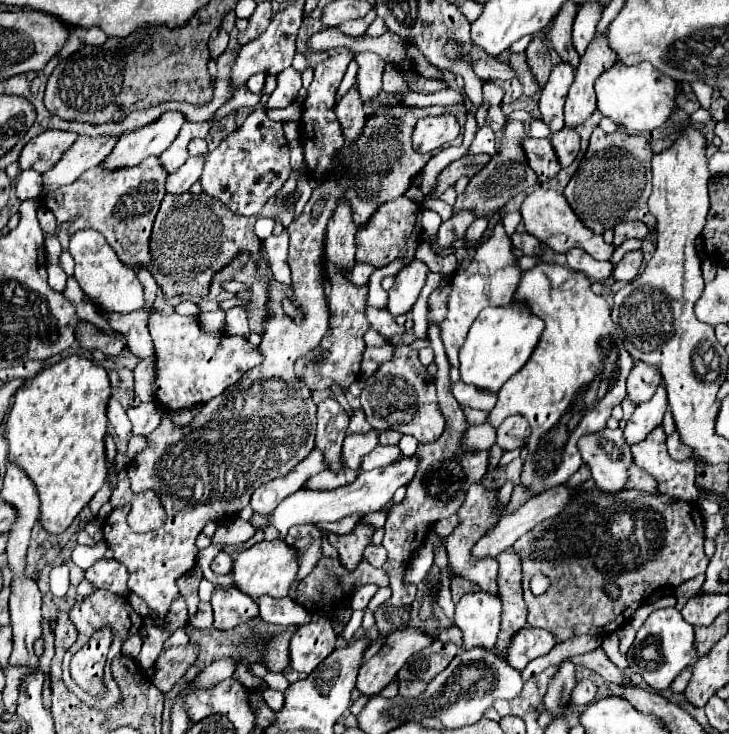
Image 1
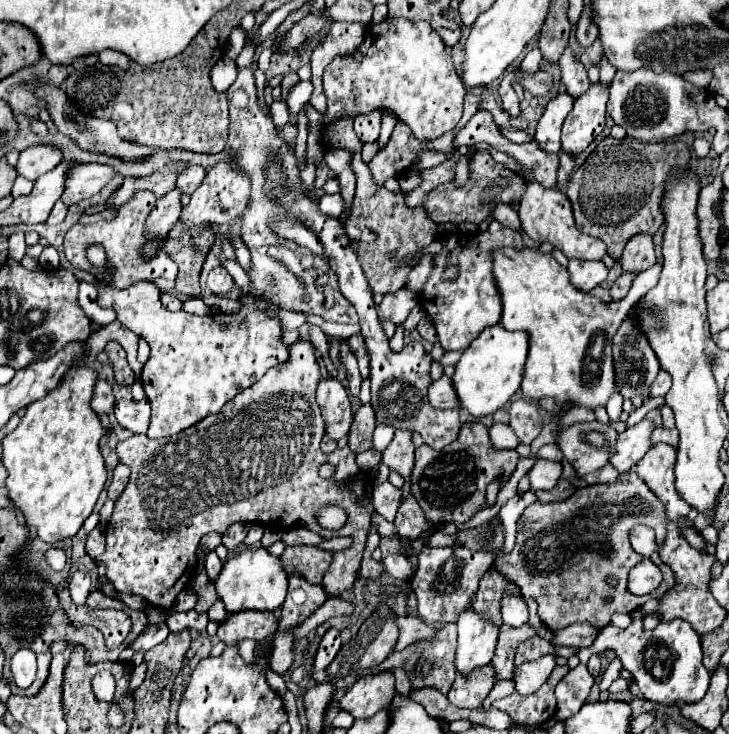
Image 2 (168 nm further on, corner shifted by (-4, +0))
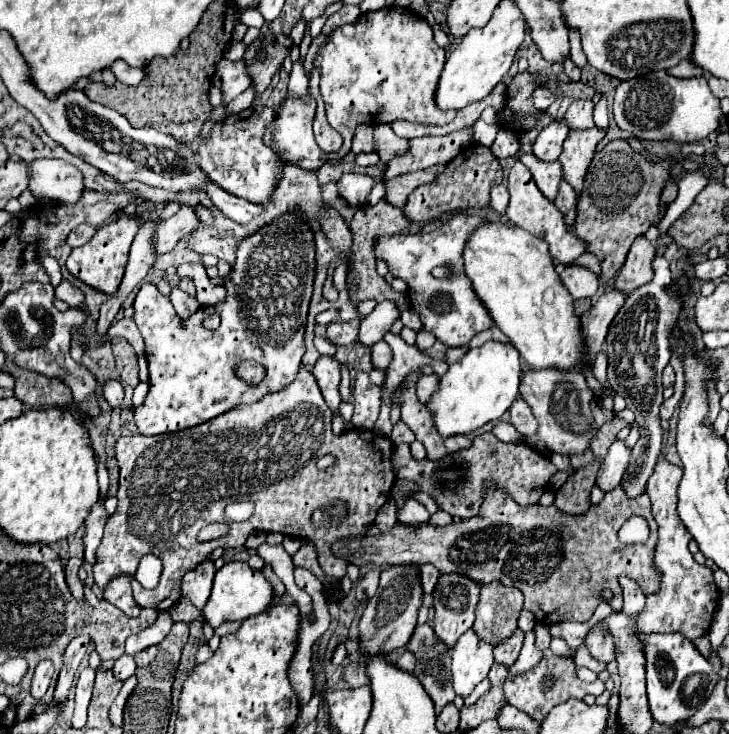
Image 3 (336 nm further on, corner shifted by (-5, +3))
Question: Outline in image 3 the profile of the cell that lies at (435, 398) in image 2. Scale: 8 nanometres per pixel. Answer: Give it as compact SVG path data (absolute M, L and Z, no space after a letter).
M420 375L420 379L416 381L416 395L420 403L426 403L432 397L432 391L436 391L436 383L436 375Z

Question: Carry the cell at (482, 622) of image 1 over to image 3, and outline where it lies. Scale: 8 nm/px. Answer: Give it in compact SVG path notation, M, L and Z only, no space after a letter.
M466 631L456 647L450 651L452 655L452 681L454 691L460 697L468 697L474 687L488 677L488 671L494 663L492 647L484 643L474 631Z

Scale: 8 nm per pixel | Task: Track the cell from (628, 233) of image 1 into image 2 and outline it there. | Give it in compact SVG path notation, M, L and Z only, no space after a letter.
M635 234L625 244L623 256L619 262L621 262L623 270L629 270L629 272L643 272L643 270L651 268L657 262L651 234Z

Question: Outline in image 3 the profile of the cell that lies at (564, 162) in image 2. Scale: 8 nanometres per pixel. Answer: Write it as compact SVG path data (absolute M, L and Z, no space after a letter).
M564 181L560 183L560 191L558 191L554 205L564 213L566 227L572 229L574 219L576 219L576 193L572 193L572 187L568 187L568 183L564 183Z

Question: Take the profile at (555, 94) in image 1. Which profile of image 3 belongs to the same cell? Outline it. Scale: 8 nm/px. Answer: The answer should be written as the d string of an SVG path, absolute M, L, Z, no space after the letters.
M554 121L550 127L542 129L532 145L532 153L542 161L556 161L562 153L562 143L568 135L564 121Z

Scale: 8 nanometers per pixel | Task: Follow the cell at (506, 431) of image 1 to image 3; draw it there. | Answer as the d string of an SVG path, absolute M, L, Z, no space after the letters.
M516 399L510 407L510 417L512 417L512 425L516 427L516 431L524 437L530 437L536 433L538 423L528 407L528 403L524 403L524 399Z

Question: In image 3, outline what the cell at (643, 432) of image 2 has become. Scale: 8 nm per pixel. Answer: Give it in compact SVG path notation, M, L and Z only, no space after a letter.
M614 441L612 447L608 449L608 455L598 471L596 485L606 493L612 491L614 487L620 485L620 479L624 475L624 467L628 463L628 453L630 449L624 445L624 441Z

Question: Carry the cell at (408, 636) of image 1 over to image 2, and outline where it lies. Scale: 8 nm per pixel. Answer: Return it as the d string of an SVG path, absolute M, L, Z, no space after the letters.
M391 670L361 676L341 698L339 706L355 718L367 718L391 704L395 696L395 676Z

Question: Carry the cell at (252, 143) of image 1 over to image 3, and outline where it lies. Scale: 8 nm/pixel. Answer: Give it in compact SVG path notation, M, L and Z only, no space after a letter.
M180 209L176 215L172 215L170 219L162 221L156 231L154 231L154 251L156 255L168 253L174 249L174 245L184 239L186 235L190 235L192 227L196 227L196 215L192 209Z

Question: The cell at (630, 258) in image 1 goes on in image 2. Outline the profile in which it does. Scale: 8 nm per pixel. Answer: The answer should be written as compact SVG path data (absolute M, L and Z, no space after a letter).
M623 272L623 274L615 280L615 284L611 286L611 298L613 298L613 300L621 300L621 298L629 292L633 278L635 278L635 272Z

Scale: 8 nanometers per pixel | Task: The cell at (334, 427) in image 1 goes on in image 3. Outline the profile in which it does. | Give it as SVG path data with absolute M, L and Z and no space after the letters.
M322 355L316 361L316 365L312 369L312 375L318 381L318 387L320 387L322 395L324 395L324 401L328 403L328 407L332 409L332 413L338 415L338 405L342 403L340 393L338 393L338 385L340 385L340 363L334 357Z

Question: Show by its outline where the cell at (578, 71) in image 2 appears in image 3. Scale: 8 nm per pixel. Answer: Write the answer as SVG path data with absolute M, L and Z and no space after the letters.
M574 99L570 109L564 115L564 121L570 131L576 129L592 129L592 99Z

